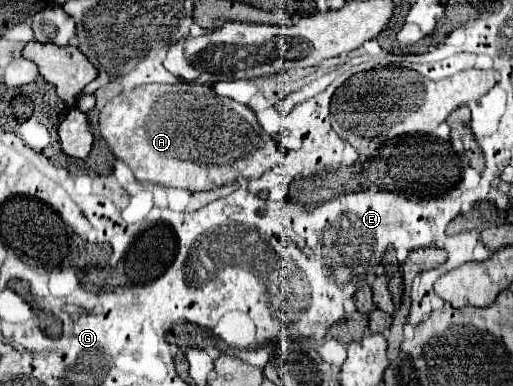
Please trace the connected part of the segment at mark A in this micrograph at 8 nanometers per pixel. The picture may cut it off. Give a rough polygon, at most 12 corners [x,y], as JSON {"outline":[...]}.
{"outline":[[140,85],[100,135],[140,183],[210,191],[284,157],[246,105]]}

